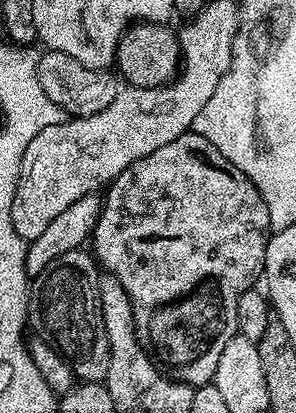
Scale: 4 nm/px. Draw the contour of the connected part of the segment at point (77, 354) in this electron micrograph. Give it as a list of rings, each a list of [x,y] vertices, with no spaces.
[[[78,248],[52,259],[29,286],[28,328],[34,329],[34,334],[46,341],[69,364],[74,378],[82,382],[104,382],[107,375],[109,344],[107,327],[103,327],[101,279],[92,252]]]

